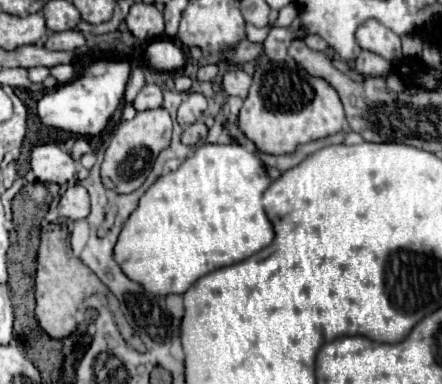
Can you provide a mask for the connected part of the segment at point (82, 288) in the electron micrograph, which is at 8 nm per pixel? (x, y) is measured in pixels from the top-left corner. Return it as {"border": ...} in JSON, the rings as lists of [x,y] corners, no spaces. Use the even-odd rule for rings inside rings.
{"border":[[[46,224],[42,228],[42,244],[38,250],[38,272],[36,272],[36,320],[40,328],[50,338],[66,338],[68,334],[72,334],[76,326],[74,314],[78,310],[80,300],[84,300],[88,294],[104,294],[108,298],[110,310],[114,312],[122,338],[134,348],[138,348],[142,342],[136,336],[136,332],[130,328],[130,324],[124,320],[116,296],[112,296],[112,292],[98,280],[98,276],[70,252],[68,236],[70,236],[68,228],[60,224]]]}

